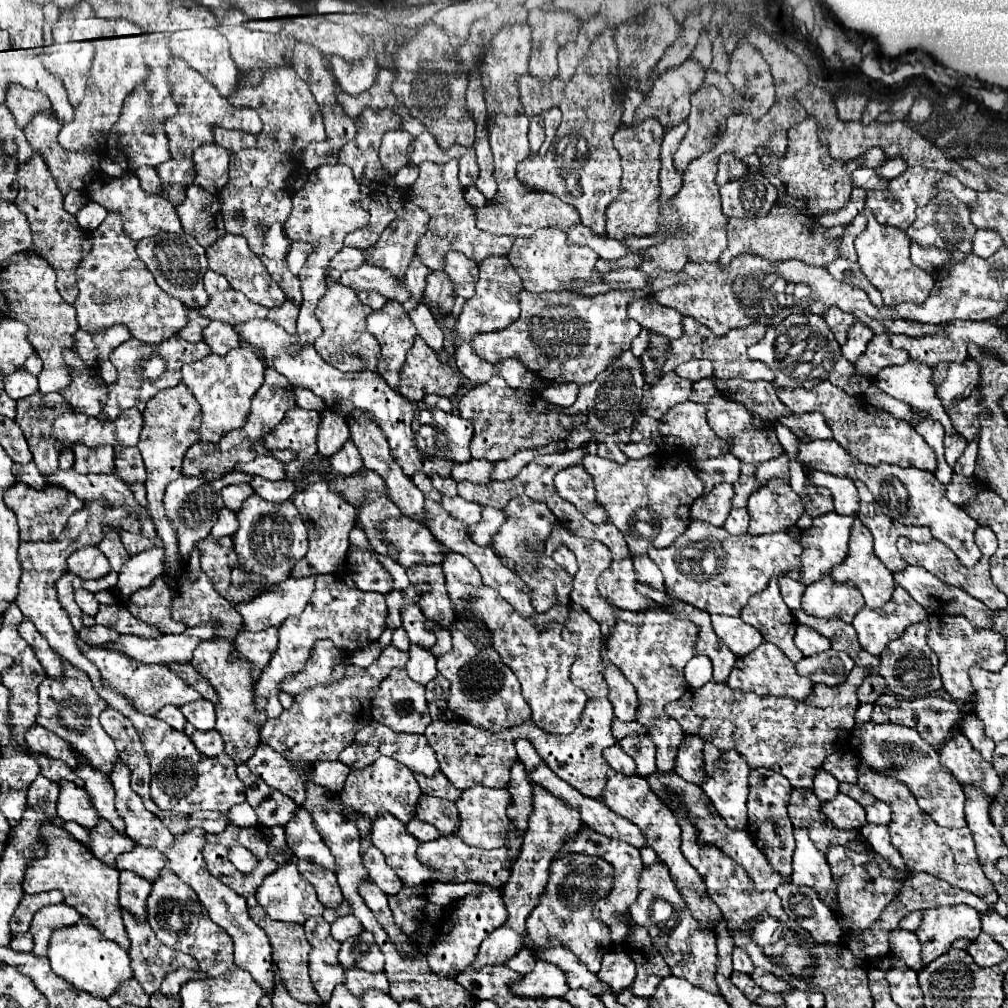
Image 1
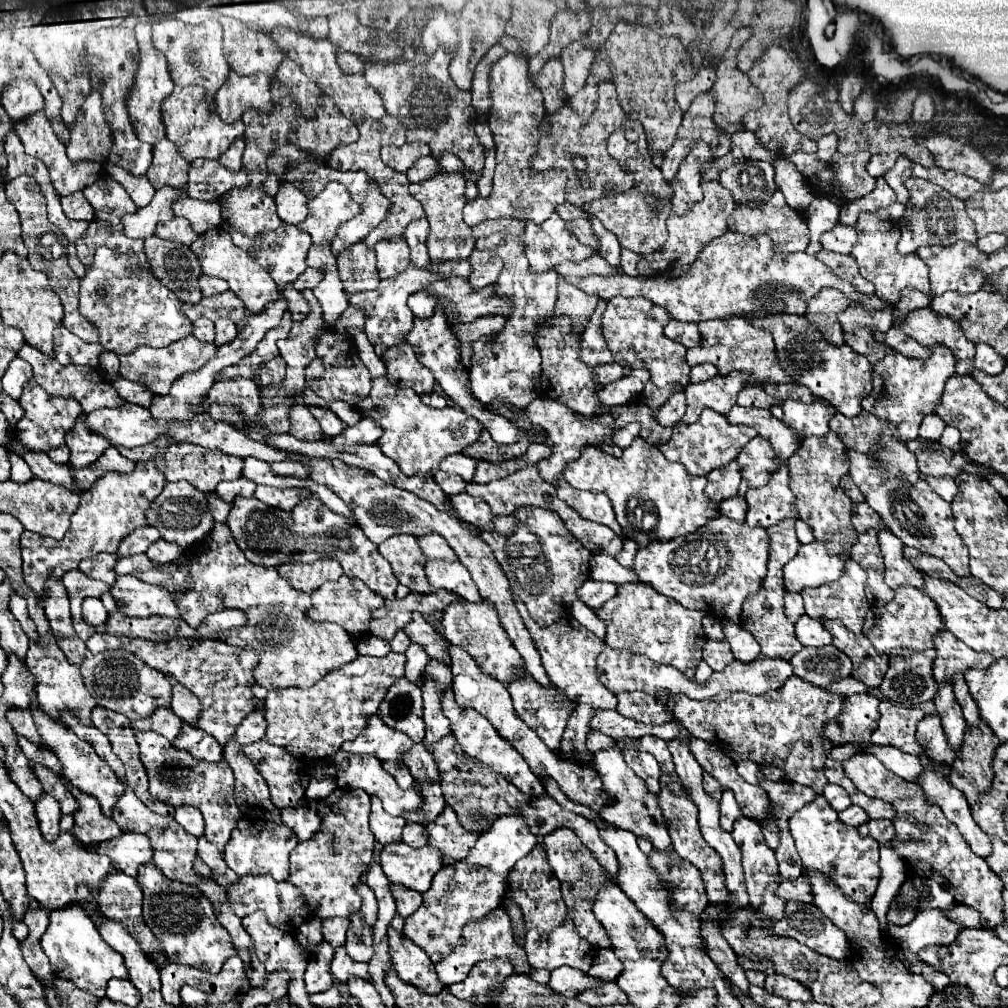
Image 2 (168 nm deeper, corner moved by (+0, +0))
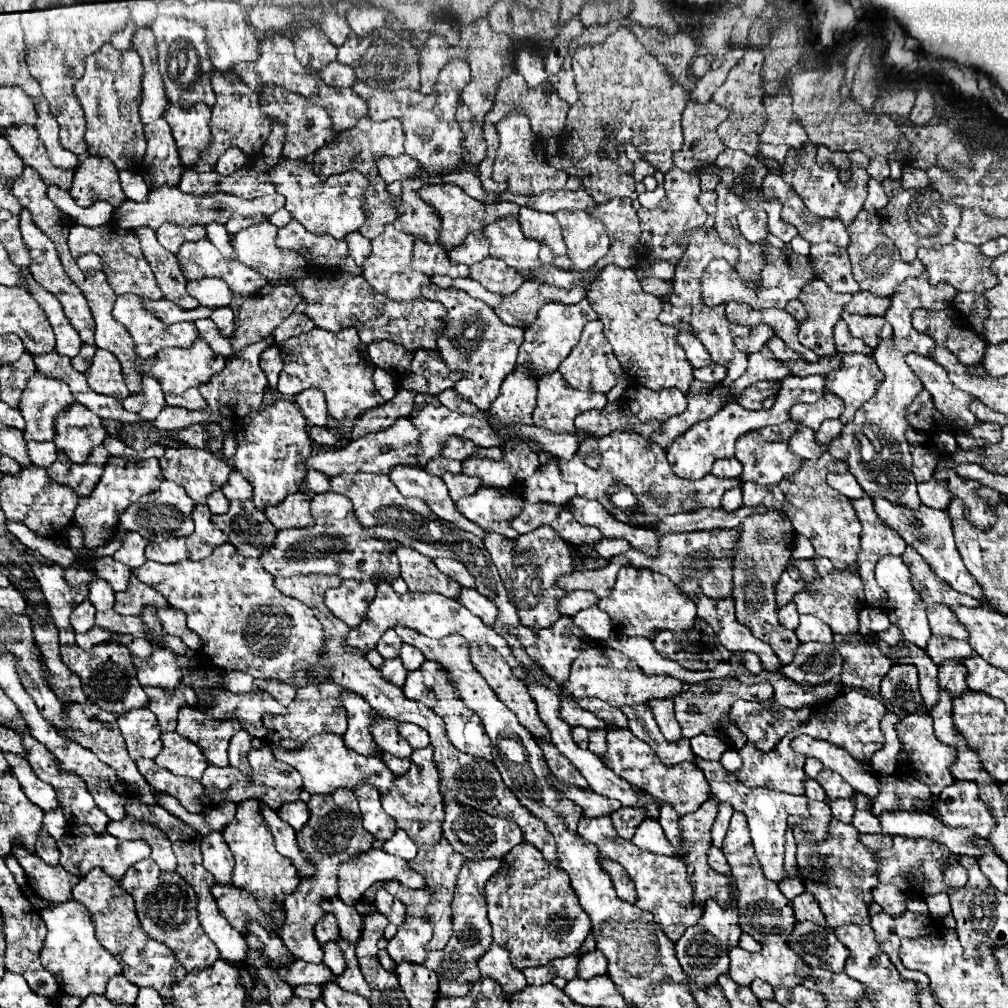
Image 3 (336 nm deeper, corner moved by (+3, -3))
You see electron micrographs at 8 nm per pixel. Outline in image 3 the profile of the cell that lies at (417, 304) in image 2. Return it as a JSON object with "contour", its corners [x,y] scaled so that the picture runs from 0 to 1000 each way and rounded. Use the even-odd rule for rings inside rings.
{"contour":[[[389,222],[383,224],[381,230],[369,238],[369,250],[359,262],[361,276],[365,278],[365,282],[369,286],[373,286],[377,292],[381,292],[389,298],[395,298],[395,300],[407,300],[407,298],[419,294],[417,286],[427,282],[427,276],[421,270],[411,270],[411,266],[407,266],[409,246],[411,246],[409,232],[395,230]]]}

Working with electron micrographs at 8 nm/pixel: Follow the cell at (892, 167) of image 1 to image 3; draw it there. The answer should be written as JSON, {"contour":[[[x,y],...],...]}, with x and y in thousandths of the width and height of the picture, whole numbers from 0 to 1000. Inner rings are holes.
{"contour":[[[869,155],[867,159],[863,159],[863,165],[861,165],[861,175],[875,181],[877,177],[881,177],[883,173],[883,167],[881,167],[881,159],[877,155]]]}

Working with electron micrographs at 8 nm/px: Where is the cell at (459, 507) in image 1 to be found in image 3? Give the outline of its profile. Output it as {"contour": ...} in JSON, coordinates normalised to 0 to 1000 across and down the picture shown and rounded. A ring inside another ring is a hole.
{"contour":[[[476,484],[472,490],[460,492],[458,496],[454,496],[452,502],[466,518],[474,520],[476,524],[480,524],[484,528],[498,530],[508,536],[514,534],[514,528],[510,528],[510,524],[506,524],[506,512],[512,512],[514,508],[518,508],[518,490],[516,488],[508,490],[502,484]]]}

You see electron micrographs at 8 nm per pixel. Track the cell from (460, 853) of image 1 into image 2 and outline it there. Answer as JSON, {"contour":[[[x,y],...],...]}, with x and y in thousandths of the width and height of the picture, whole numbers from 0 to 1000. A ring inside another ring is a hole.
{"contour":[[[402,836],[382,838],[378,842],[376,854],[386,874],[416,886],[422,886],[428,880],[432,866],[441,860],[438,854],[438,844],[430,842],[428,838],[418,842],[410,842]]]}

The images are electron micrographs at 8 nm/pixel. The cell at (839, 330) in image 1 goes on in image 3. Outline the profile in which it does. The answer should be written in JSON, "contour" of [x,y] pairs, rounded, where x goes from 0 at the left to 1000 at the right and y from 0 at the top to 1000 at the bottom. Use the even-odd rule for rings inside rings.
{"contour":[[[808,276],[796,286],[792,296],[802,308],[802,317],[792,325],[792,337],[812,353],[827,353],[829,343],[825,327],[833,317],[837,304],[843,300],[843,292],[829,292],[817,278]]]}

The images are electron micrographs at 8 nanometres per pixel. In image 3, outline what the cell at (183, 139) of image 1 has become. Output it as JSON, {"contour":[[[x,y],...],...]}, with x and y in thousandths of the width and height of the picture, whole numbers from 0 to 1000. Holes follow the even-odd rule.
{"contour":[[[196,103],[190,107],[169,105],[163,113],[165,121],[171,127],[179,159],[185,167],[192,165],[198,151],[206,147],[208,141],[208,107],[204,103]]]}

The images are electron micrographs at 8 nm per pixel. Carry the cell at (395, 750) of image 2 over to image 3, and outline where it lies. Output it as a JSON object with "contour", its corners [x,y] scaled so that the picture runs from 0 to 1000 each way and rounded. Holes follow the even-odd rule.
{"contour":[[[343,685],[343,690],[339,690],[339,698],[345,708],[345,724],[341,730],[341,736],[347,744],[357,746],[361,750],[369,750],[369,742],[373,740],[369,728],[367,728],[367,718],[373,710],[373,706],[359,694],[359,690],[351,690],[351,687]]]}

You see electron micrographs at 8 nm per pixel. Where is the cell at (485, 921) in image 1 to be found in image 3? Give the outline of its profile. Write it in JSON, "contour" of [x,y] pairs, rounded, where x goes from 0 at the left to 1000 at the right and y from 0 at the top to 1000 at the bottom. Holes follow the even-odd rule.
{"contour":[[[488,937],[486,942],[476,950],[474,960],[476,960],[478,968],[496,976],[502,992],[506,992],[506,988],[510,988],[510,984],[516,984],[518,980],[522,980],[520,966],[508,958],[506,946],[492,937]]]}

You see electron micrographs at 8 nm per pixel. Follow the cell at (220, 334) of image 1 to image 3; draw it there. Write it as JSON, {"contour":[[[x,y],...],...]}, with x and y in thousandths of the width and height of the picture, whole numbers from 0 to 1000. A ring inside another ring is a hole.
{"contour":[[[228,304],[214,306],[214,308],[208,312],[208,315],[214,319],[214,323],[218,325],[220,333],[226,333],[226,335],[230,333],[232,323],[234,323],[234,317],[232,317],[232,310],[230,310],[230,306],[228,306]]]}

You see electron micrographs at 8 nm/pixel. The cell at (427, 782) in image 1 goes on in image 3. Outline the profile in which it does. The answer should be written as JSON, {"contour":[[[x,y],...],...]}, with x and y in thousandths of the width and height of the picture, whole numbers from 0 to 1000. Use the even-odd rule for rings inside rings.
{"contour":[[[375,710],[375,714],[371,716],[371,722],[367,722],[367,726],[371,726],[371,734],[375,734],[375,742],[379,742],[379,746],[387,746],[397,752],[407,752],[409,742],[407,742],[407,738],[403,738],[403,734],[399,730],[395,730],[393,714],[381,714],[379,710]]]}

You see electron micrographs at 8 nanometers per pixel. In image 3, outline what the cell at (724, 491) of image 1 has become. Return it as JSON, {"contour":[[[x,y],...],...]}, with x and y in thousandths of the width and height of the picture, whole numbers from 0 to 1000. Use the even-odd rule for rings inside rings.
{"contour":[[[716,454],[708,458],[706,470],[714,474],[732,474],[736,470],[736,460],[730,454]]]}

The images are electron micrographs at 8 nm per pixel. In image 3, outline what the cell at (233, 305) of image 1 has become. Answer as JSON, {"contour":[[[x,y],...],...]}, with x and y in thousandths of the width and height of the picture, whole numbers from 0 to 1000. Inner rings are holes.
{"contour":[[[159,296],[159,298],[141,298],[141,302],[145,302],[145,306],[149,306],[149,310],[153,310],[161,319],[165,321],[173,321],[173,319],[194,319],[198,315],[206,315],[210,312],[210,306],[194,306],[194,308],[181,308],[177,306],[173,300]]]}

